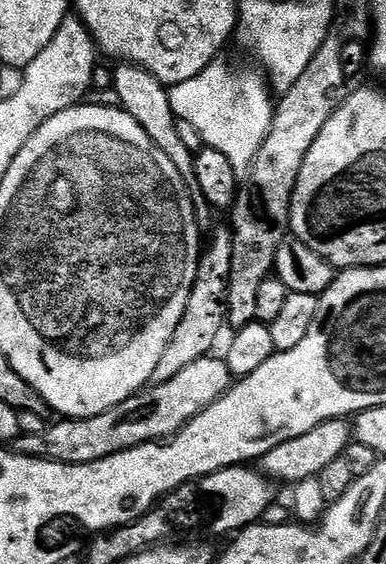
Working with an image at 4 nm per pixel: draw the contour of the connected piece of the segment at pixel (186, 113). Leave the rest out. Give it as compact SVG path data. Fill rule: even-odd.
M223 63L209 65L200 75L171 86L169 103L177 120L190 123L201 133L203 144L227 156L233 170L244 177L260 151L262 140L270 130L275 102L270 101L266 85L258 77L246 77L242 69L229 69Z

